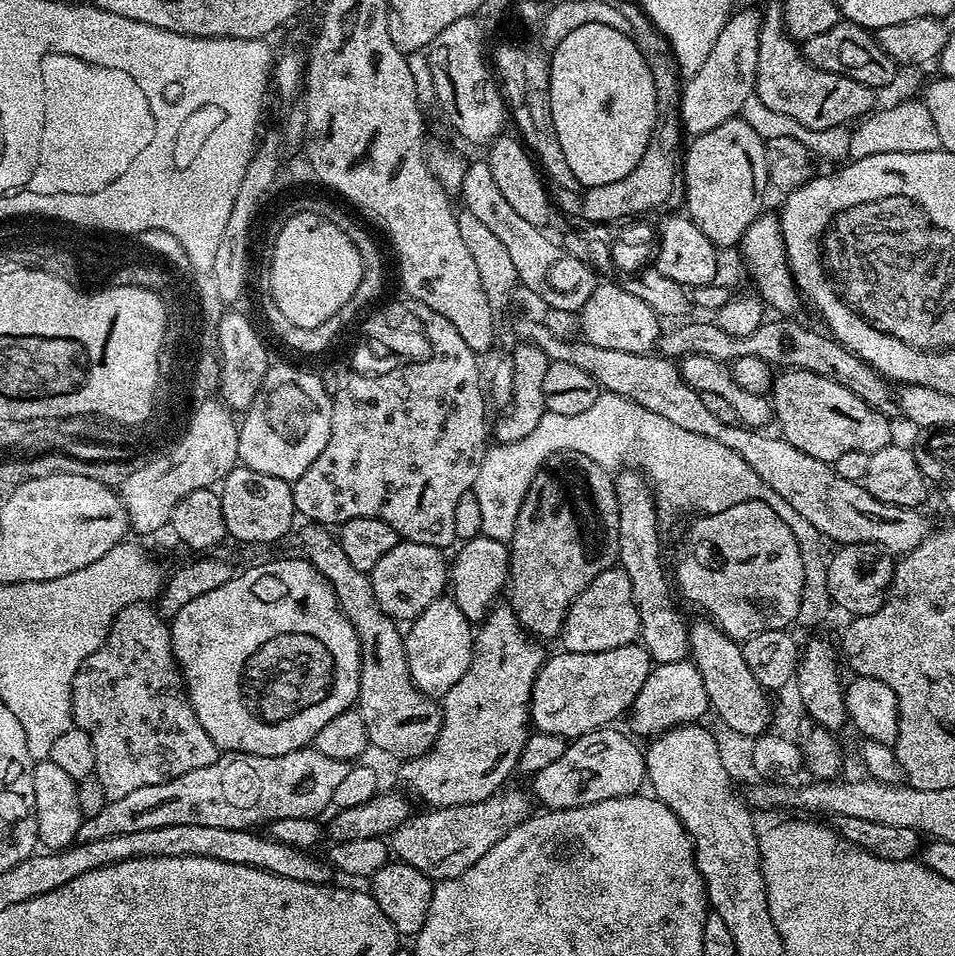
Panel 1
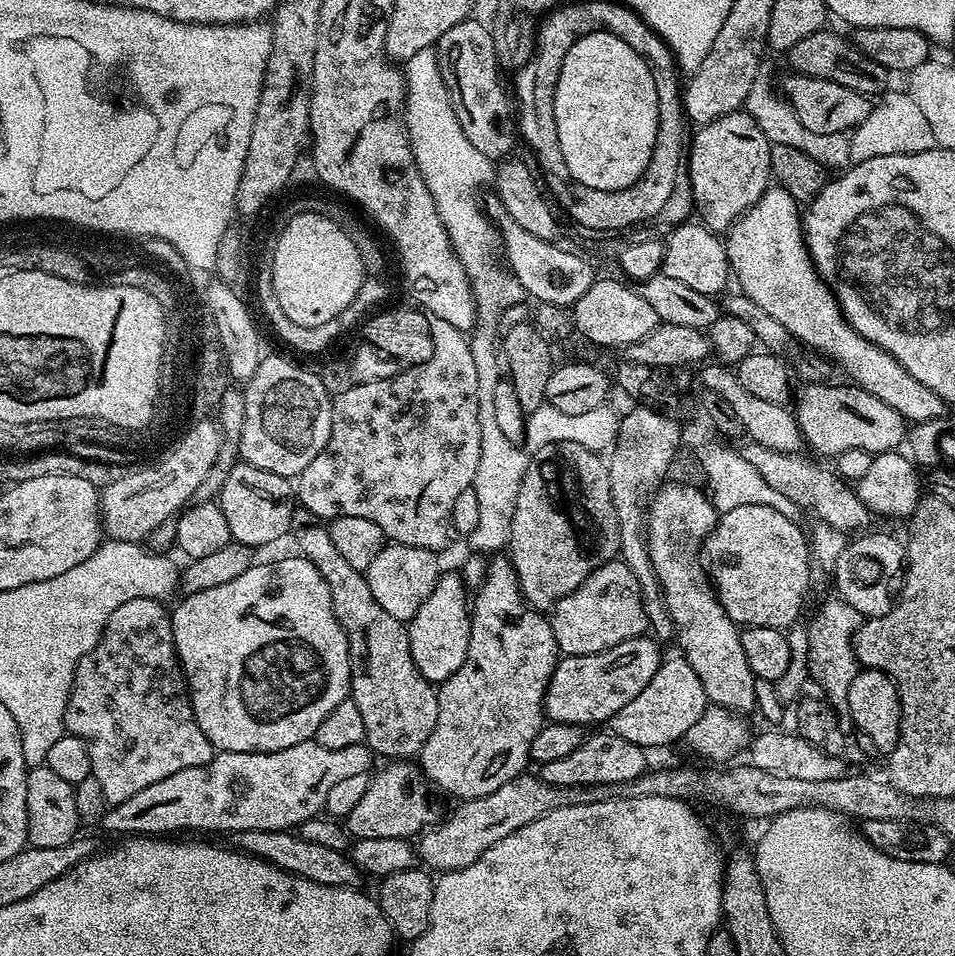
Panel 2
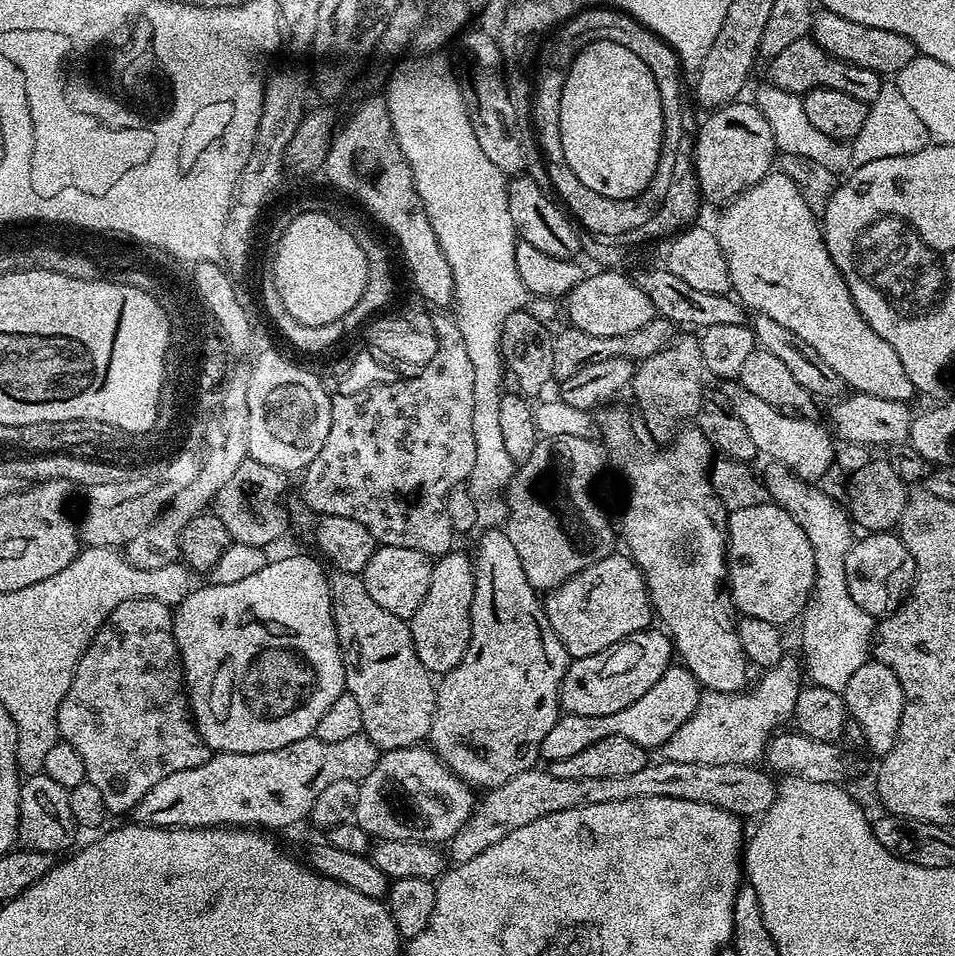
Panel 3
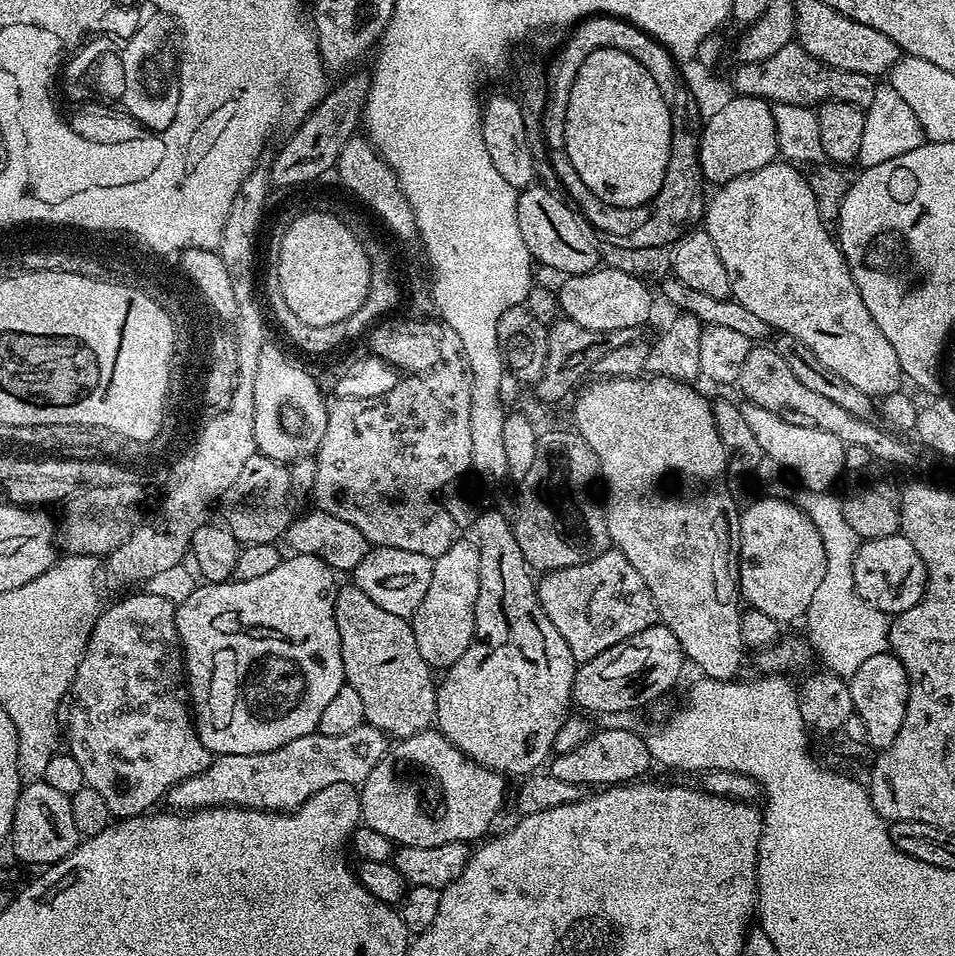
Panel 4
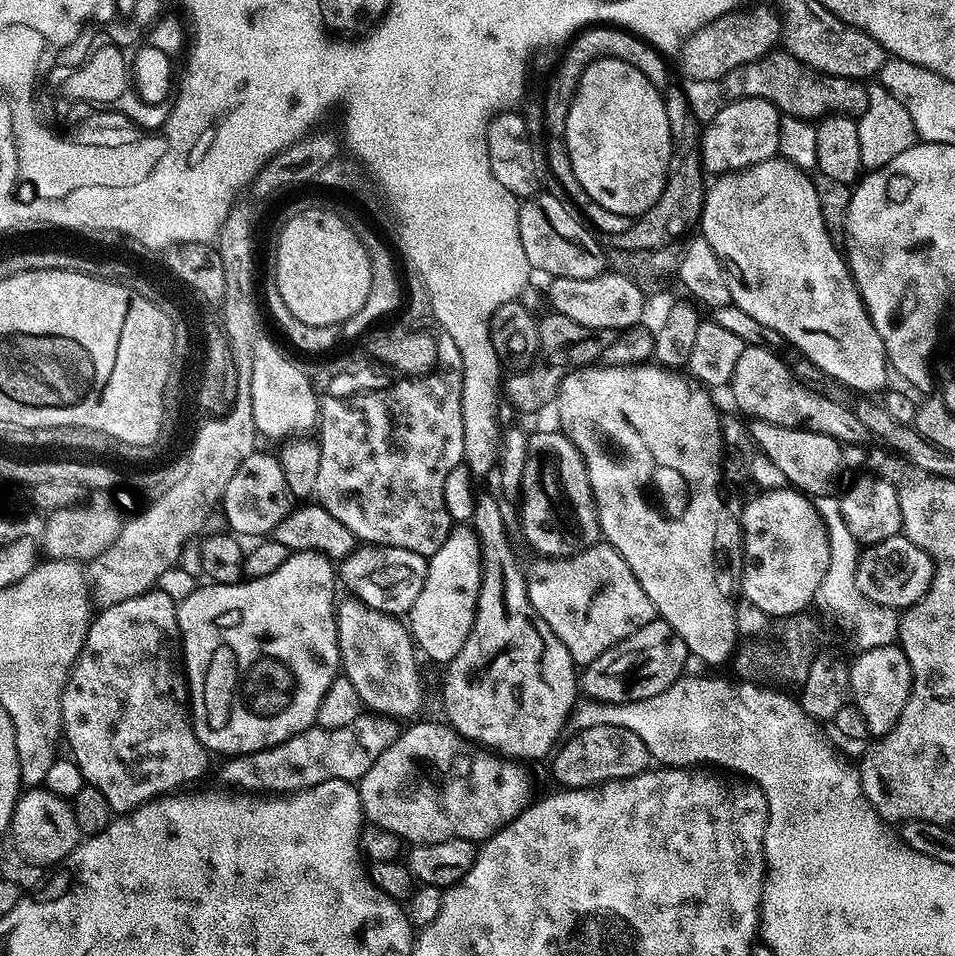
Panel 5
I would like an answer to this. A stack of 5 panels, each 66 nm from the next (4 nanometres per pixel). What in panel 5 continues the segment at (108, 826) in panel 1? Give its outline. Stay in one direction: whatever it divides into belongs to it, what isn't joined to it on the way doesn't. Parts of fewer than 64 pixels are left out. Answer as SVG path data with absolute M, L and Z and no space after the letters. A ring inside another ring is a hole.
M362 714L354 718L350 726L338 726L338 730L313 726L273 748L225 759L220 776L228 783L225 785L274 794L296 792L299 788L327 780L359 782L366 770L378 762L378 754L399 738L402 728L396 724L399 723L388 715Z

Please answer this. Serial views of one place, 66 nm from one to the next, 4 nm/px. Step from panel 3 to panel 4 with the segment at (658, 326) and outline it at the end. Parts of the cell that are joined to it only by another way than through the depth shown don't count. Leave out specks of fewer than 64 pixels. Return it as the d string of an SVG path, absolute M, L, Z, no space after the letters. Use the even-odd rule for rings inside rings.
M557 318L547 325L548 349L546 350L546 362L542 370L540 380L535 381L536 396L545 400L548 404L556 404L568 390L578 381L583 381L589 371L595 369L596 364L610 350L619 350L621 346L631 344L634 339L633 329L614 330L613 332L599 332L598 330L586 330L586 326L578 326L578 322Z

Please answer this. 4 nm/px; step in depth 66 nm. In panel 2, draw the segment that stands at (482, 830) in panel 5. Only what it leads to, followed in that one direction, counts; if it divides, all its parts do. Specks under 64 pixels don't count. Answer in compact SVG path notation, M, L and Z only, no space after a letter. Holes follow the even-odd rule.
M388 762L375 777L369 779L366 794L362 794L358 806L346 817L348 835L362 838L398 838L408 840L419 837L426 826L437 823L436 808L428 797L430 785L424 773L412 762Z

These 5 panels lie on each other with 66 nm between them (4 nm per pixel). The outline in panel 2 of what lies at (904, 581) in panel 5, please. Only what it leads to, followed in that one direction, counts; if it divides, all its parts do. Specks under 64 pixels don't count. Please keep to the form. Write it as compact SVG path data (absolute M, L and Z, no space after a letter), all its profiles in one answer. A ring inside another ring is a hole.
M865 531L849 539L842 554L838 554L834 569L835 595L854 606L861 618L881 616L892 609L900 595L906 571L905 541L888 532L872 531Z

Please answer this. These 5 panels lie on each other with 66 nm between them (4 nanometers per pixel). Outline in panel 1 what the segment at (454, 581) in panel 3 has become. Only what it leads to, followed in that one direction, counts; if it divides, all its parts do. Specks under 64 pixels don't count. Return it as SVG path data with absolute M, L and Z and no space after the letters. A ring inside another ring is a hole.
M451 595L439 596L422 614L407 625L404 632L404 649L406 650L406 662L410 666L410 678L414 686L422 694L433 698L443 698L466 674L472 657L472 641L474 639L473 621L458 610L458 602L454 602Z

